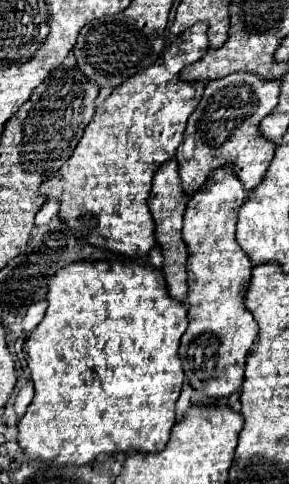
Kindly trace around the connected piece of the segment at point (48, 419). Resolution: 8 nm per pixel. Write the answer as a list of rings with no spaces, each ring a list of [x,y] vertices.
[[[133,261],[71,263],[69,267],[59,269],[53,275],[53,279],[49,281],[47,301],[49,301],[49,307],[47,307],[43,321],[35,327],[35,331],[25,341],[27,367],[31,371],[31,379],[35,383],[35,397],[33,397],[31,405],[27,407],[27,413],[19,421],[19,435],[17,435],[19,447],[25,451],[25,455],[29,455],[29,459],[35,459],[35,461],[81,467],[81,465],[93,463],[97,459],[97,455],[101,455],[101,453],[117,455],[117,453],[129,453],[129,451],[139,451],[139,453],[163,451],[163,447],[169,441],[171,427],[175,425],[175,401],[177,401],[181,385],[183,385],[183,369],[181,369],[177,349],[179,349],[179,339],[187,327],[187,311],[179,301],[169,299],[165,277],[163,277],[161,269],[151,269],[149,265],[143,267]]]

